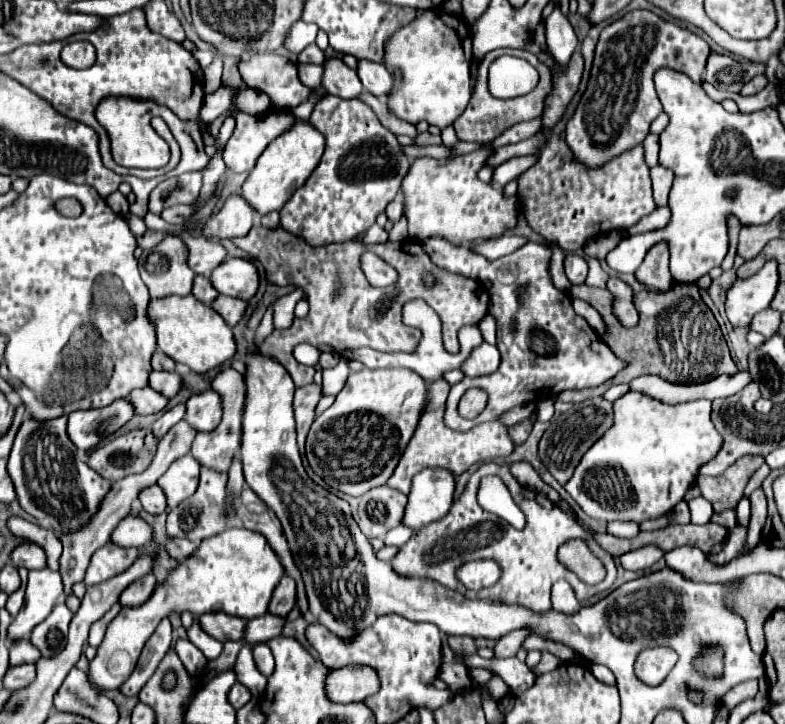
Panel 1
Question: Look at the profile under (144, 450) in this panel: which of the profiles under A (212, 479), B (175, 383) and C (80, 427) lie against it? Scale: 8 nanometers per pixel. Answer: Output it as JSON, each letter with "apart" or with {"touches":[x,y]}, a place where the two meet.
{"A":"apart","B":"apart","C":{"touches":[100,443]}}

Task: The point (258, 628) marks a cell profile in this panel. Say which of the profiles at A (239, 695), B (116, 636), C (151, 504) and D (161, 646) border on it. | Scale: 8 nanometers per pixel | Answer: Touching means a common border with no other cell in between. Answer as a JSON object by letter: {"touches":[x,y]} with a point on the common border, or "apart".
{"A":"apart","B":{"touches":[258,616]},"C":"apart","D":"apart"}

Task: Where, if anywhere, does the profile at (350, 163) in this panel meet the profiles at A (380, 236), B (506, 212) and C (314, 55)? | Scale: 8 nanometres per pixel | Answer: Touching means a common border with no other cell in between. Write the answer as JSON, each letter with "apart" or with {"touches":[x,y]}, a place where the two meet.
{"A":{"touches":[367,230]},"B":{"touches":[402,178]},"C":"apart"}

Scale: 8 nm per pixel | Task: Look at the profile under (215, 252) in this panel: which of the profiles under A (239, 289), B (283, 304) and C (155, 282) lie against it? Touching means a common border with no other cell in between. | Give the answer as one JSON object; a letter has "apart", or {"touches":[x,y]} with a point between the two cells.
{"A":{"touches":[218,265]},"B":"apart","C":{"touches":[187,254]}}

